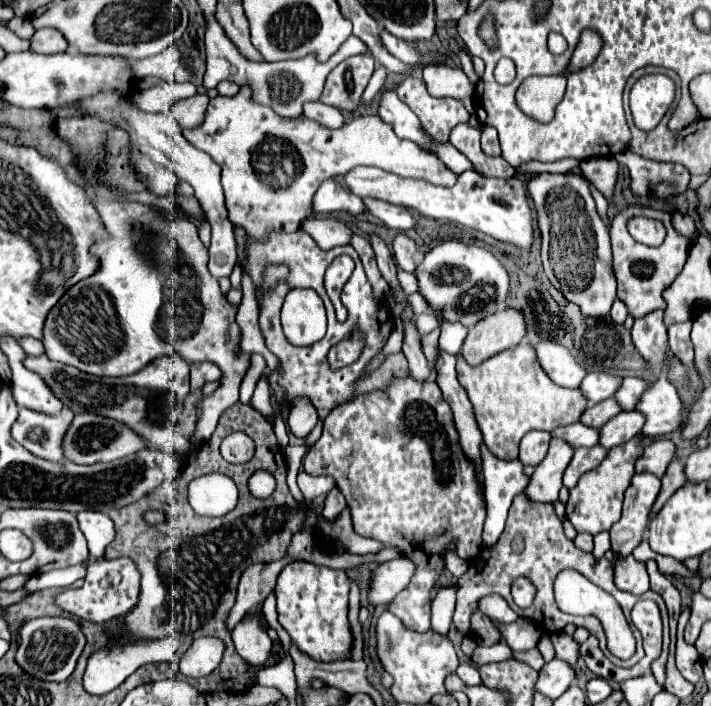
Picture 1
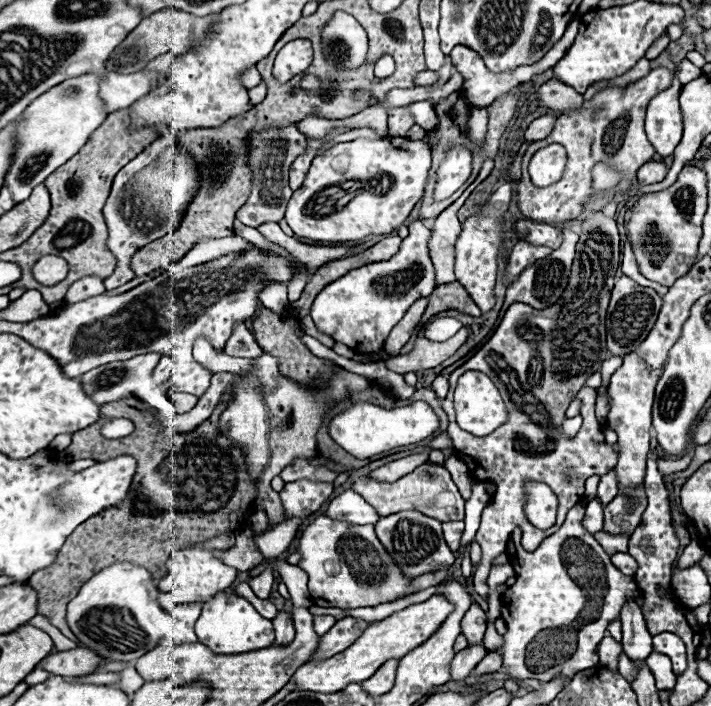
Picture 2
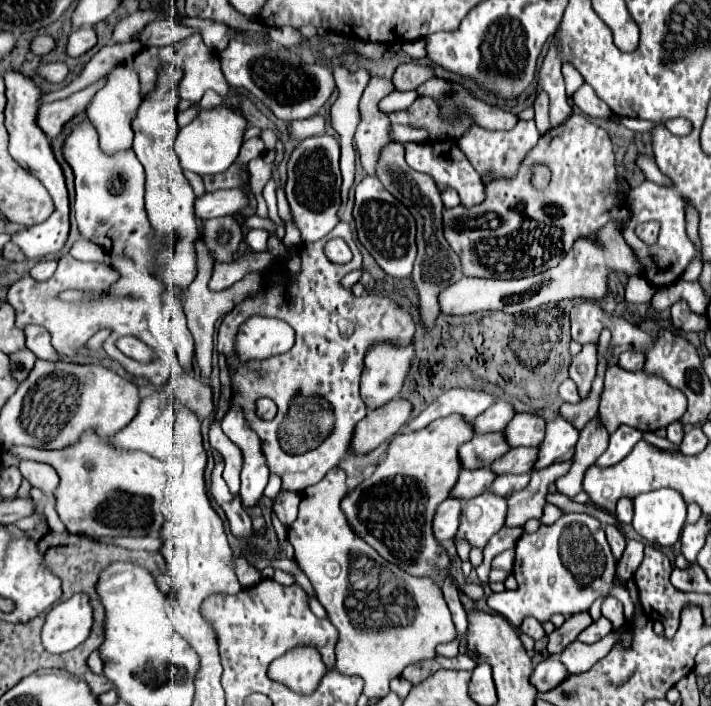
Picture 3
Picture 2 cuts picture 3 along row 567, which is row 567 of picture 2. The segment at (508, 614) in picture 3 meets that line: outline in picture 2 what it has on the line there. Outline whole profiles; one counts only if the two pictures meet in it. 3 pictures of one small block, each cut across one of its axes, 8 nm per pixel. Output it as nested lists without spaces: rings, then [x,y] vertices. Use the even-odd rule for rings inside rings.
[[[584,504],[570,508],[560,530],[542,540],[534,554],[522,548],[520,528],[508,540],[506,552],[516,570],[516,584],[502,594],[502,606],[506,606],[502,618],[508,634],[504,634],[504,646],[498,652],[504,656],[504,672],[516,680],[536,678],[544,682],[556,674],[572,676],[596,666],[596,646],[604,638],[606,626],[618,616],[624,600],[638,596],[634,578],[624,576],[582,526],[584,512]]]

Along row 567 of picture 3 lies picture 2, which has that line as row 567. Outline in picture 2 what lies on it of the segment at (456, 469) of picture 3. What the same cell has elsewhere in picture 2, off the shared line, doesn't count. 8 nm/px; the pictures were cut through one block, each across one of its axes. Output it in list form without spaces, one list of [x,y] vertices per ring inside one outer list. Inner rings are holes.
[[[404,510],[380,518],[376,522],[376,536],[406,578],[416,578],[426,572],[448,570],[454,564],[454,552],[444,544],[440,522],[416,510]]]

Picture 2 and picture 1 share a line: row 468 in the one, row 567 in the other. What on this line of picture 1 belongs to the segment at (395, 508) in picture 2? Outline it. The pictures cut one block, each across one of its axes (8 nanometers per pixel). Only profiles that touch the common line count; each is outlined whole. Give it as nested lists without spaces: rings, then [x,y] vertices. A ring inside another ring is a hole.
[[[408,376],[404,380],[394,380],[394,384],[384,392],[364,394],[358,396],[358,400],[336,406],[324,420],[320,440],[304,456],[304,470],[312,476],[324,474],[336,480],[336,488],[348,502],[352,528],[356,534],[374,538],[384,544],[384,548],[396,548],[400,554],[404,554],[404,558],[414,562],[416,570],[410,584],[394,598],[394,602],[390,602],[388,610],[396,614],[410,630],[430,630],[430,592],[440,574],[446,570],[446,550],[448,546],[454,546],[460,558],[476,558],[482,550],[482,526],[486,516],[476,472],[464,458],[452,420],[452,410],[442,398],[440,388],[434,382],[420,384]]]

